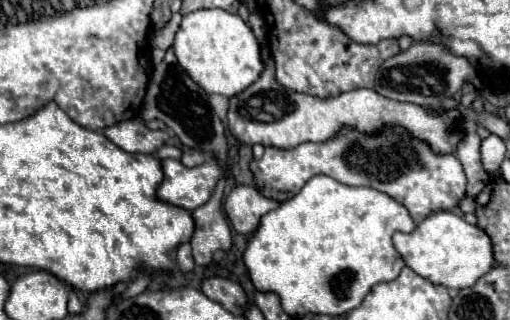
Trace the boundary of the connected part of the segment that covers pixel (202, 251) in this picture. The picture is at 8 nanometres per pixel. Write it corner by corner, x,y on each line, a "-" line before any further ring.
225,177
217,181
211,199
191,213
195,221
191,247
197,265
209,265
213,251
217,249
225,249
225,251
231,249
231,229
221,211
223,189
225,189

